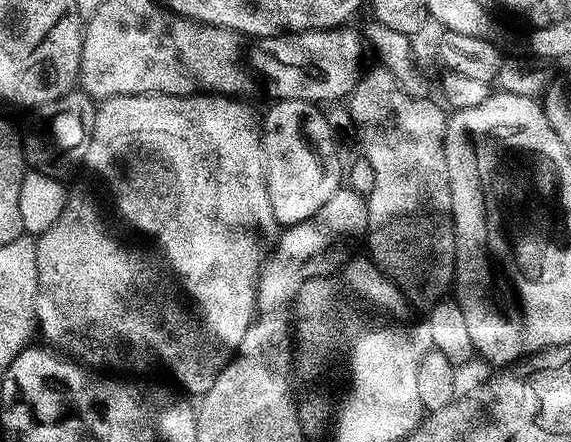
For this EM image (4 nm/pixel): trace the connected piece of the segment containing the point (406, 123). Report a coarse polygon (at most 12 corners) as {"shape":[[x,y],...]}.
{"shape":[[387,67],[346,99],[367,253],[413,307],[456,277],[446,110]]}

